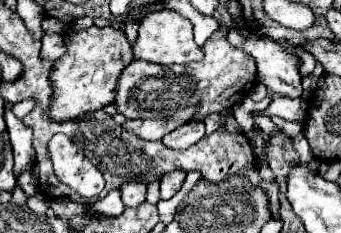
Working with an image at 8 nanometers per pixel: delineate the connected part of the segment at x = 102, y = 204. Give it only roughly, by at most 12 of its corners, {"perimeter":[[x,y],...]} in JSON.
{"perimeter":[[115,189],[107,197],[89,205],[103,215],[123,213],[121,193]]}

